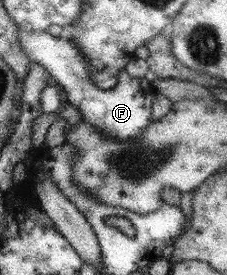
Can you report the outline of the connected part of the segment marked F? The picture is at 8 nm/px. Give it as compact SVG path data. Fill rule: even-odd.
M17 27L17 41L23 55L27 55L27 59L32 63L41 65L60 85L68 103L71 103L71 107L75 107L75 111L81 115L82 123L113 141L133 139L148 127L155 91L144 79L133 78L122 68L117 71L118 83L115 87L97 89L89 79L91 76L89 61L77 51L77 47L72 45L70 39L55 38L45 30L23 30Z

